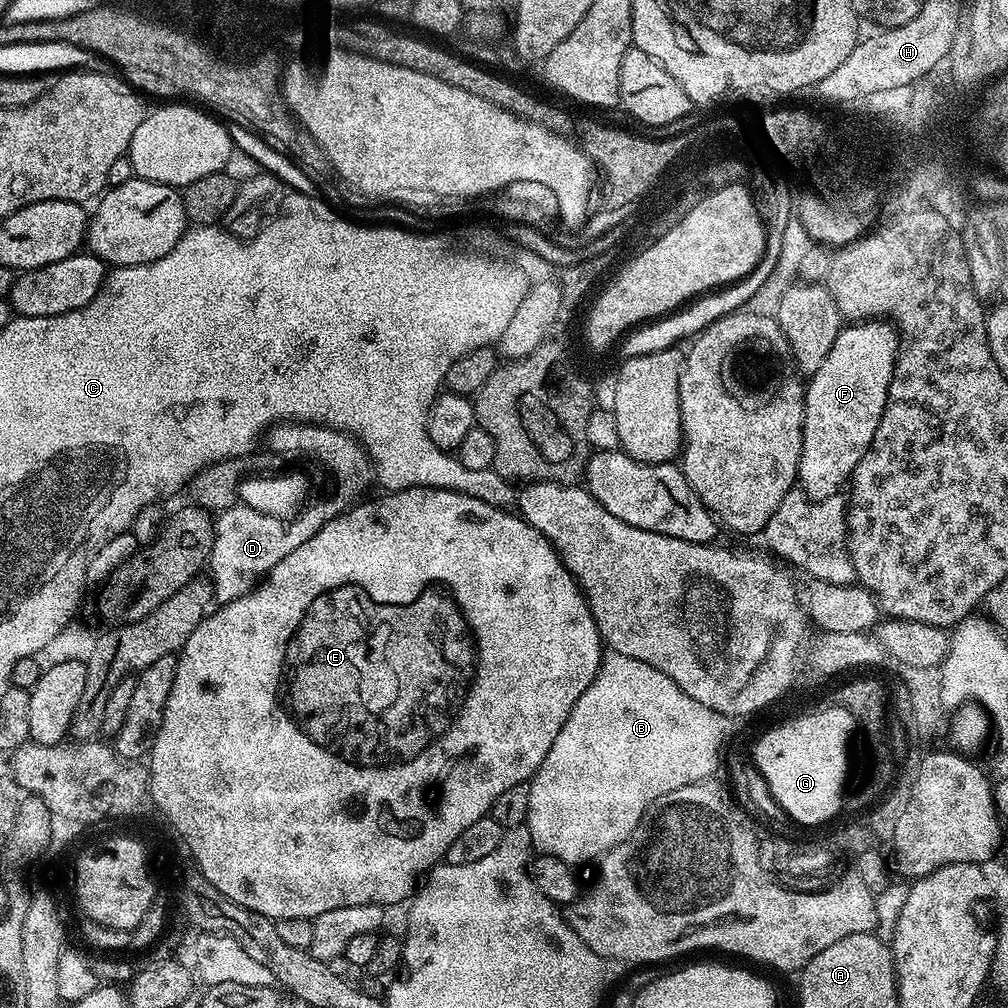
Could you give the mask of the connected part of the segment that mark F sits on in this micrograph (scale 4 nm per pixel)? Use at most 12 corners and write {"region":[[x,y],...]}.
{"region":[[841,327],[804,389],[799,491],[837,495],[888,400],[898,333]]}

